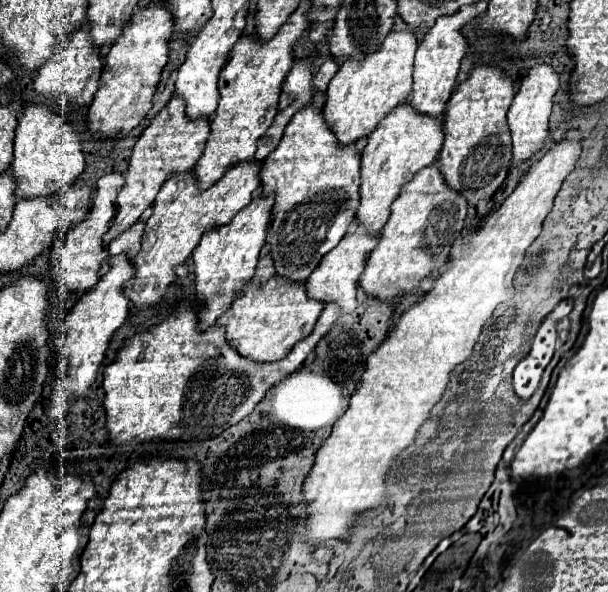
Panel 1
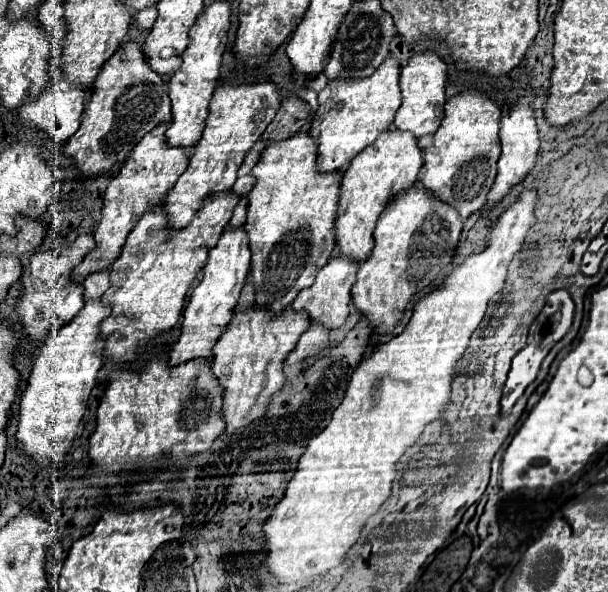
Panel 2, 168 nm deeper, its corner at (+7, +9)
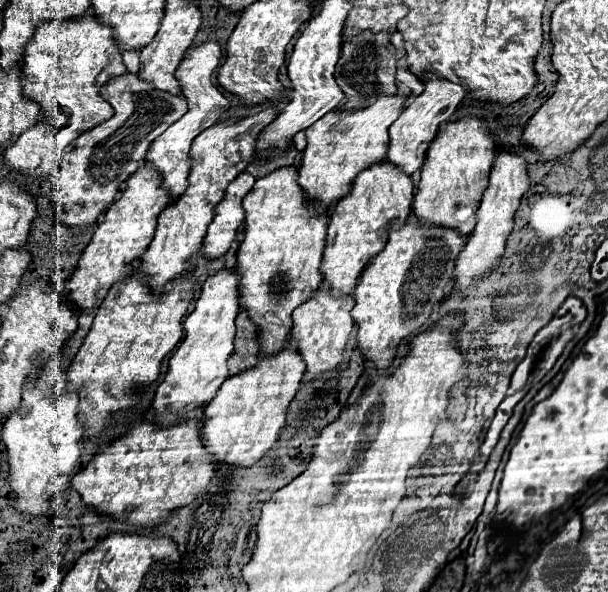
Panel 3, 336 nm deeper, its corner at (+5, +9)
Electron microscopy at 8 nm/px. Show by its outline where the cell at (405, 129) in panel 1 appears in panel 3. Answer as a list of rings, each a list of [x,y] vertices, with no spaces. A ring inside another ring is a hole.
[[[391,161],[373,163],[367,171],[361,171],[351,183],[349,193],[333,207],[327,247],[323,255],[323,277],[335,293],[353,293],[357,279],[371,257],[375,257],[387,243],[387,231],[391,223],[405,223],[413,205],[413,179]]]

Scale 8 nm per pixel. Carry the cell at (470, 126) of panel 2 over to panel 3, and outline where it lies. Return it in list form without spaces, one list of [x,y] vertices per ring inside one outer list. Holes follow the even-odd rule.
[[[463,117],[451,123],[445,123],[437,137],[431,141],[425,163],[421,167],[419,183],[415,189],[413,213],[423,223],[445,225],[459,229],[461,235],[469,235],[477,221],[477,207],[481,195],[489,185],[489,171],[497,155],[497,145],[493,135],[479,117]]]

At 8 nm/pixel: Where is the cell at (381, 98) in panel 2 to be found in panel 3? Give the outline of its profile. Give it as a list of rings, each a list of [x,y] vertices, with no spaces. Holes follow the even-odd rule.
[[[395,93],[377,99],[377,103],[363,107],[361,111],[333,109],[329,111],[329,115],[323,115],[317,123],[313,123],[305,131],[307,147],[303,151],[303,161],[299,167],[299,185],[303,187],[307,197],[319,201],[327,211],[333,201],[339,201],[347,195],[349,185],[359,171],[377,161],[383,161],[389,149],[389,127],[403,113],[405,103],[407,99]]]

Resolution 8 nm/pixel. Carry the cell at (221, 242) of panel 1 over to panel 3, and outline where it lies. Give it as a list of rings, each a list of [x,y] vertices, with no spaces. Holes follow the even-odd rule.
[[[221,267],[213,277],[203,283],[201,295],[193,313],[187,315],[183,327],[185,337],[173,357],[163,383],[157,387],[153,411],[157,423],[175,423],[183,413],[207,405],[221,383],[229,377],[227,357],[233,353],[235,317],[239,313],[239,273],[237,267]]]

